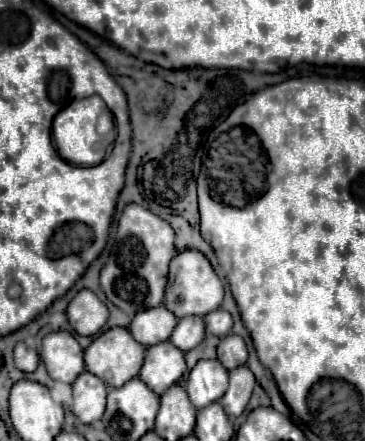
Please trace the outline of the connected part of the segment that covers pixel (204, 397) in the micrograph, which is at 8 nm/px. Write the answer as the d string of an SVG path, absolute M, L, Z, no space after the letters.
M198 360L186 380L186 392L198 410L220 400L226 386L228 370L218 360Z

